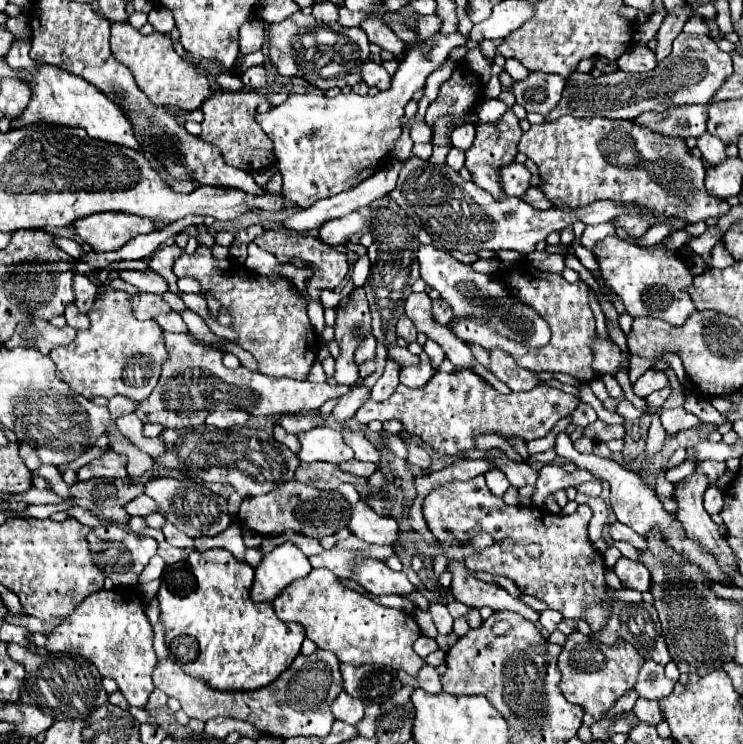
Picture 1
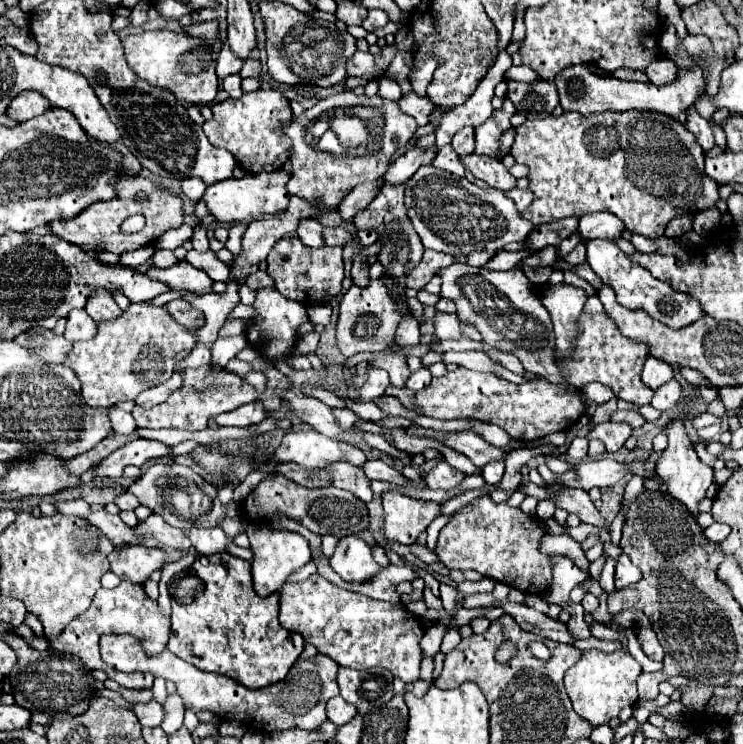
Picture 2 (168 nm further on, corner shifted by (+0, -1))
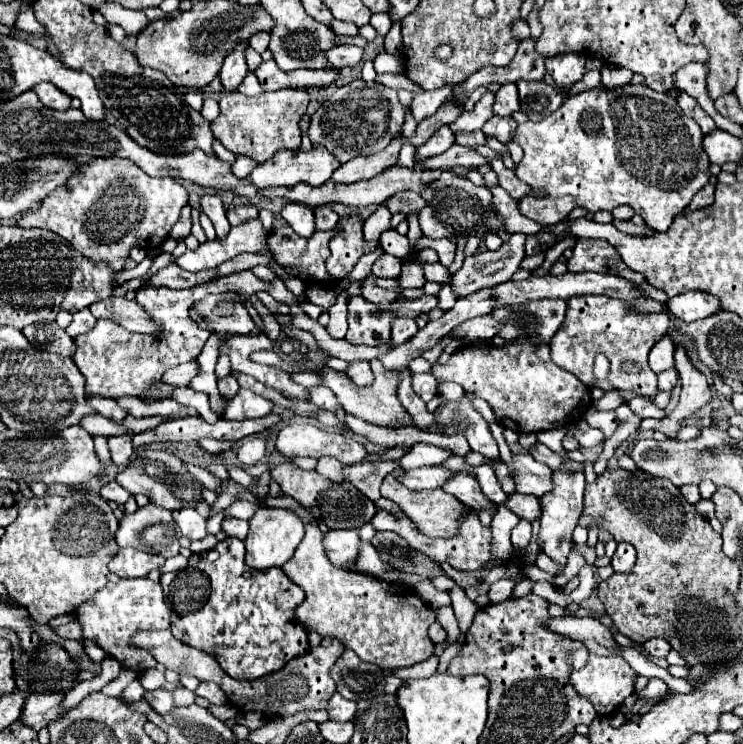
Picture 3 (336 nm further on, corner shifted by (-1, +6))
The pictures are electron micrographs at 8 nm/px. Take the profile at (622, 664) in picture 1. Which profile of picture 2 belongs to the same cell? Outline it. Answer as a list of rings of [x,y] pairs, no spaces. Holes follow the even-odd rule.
[[[619,648],[611,654],[603,652],[603,650],[585,650],[579,658],[579,664],[571,666],[567,672],[565,672],[565,690],[573,702],[573,710],[591,722],[591,726],[601,726],[601,724],[607,724],[611,718],[617,718],[619,712],[625,708],[625,706],[635,706],[637,702],[637,676],[641,674],[641,664],[625,650],[625,648]]]

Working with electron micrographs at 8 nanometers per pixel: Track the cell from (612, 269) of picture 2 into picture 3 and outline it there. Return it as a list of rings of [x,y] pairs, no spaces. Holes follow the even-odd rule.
[[[688,291],[684,295],[672,297],[666,305],[674,313],[674,317],[678,317],[684,323],[692,323],[722,311],[720,301],[716,301],[716,297],[702,291]]]

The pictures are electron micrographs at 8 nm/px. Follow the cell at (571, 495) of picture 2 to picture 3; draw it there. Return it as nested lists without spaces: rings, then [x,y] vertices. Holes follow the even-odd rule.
[[[528,453],[512,455],[512,467],[518,493],[542,497],[552,489],[552,469],[534,461]]]

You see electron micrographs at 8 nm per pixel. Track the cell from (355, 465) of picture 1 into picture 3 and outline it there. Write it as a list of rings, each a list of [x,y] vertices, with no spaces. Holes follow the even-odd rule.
[[[434,465],[434,467],[418,467],[412,471],[406,471],[406,475],[402,477],[402,483],[408,489],[440,489],[444,485],[444,481],[448,481],[448,477],[452,477],[454,471],[444,469],[442,465]]]

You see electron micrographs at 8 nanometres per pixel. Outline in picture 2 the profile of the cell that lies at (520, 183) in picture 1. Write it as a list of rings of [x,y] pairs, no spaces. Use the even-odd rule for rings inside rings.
[[[477,154],[461,156],[461,162],[471,170],[475,178],[487,182],[493,188],[511,190],[517,186],[517,178],[503,166],[503,162],[491,160],[489,156],[477,156]]]

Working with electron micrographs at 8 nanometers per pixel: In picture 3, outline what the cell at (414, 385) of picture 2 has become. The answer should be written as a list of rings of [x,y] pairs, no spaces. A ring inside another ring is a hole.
[[[414,373],[412,375],[412,387],[422,397],[422,401],[430,401],[438,393],[438,381],[430,373]]]

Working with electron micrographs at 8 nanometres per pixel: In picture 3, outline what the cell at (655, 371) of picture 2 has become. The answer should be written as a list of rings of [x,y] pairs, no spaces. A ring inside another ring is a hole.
[[[664,335],[650,351],[650,369],[654,373],[662,373],[664,369],[674,367],[674,341],[670,335]]]

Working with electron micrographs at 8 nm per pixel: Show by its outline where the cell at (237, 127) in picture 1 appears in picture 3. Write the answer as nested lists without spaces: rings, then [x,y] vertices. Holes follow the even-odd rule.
[[[280,89],[246,97],[238,91],[224,93],[220,99],[220,115],[210,123],[214,137],[232,153],[246,155],[256,163],[264,163],[280,149],[300,147],[300,119],[306,113],[310,95],[304,89]]]

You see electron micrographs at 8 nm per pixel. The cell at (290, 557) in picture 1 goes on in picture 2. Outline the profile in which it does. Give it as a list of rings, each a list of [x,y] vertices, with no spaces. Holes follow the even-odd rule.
[[[249,524],[246,530],[250,542],[250,548],[253,550],[253,562],[251,562],[251,572],[253,572],[253,588],[257,596],[265,598],[281,588],[281,584],[287,582],[287,578],[303,568],[311,560],[311,550],[307,540],[301,534],[287,532],[287,530],[271,530],[266,526],[257,526]]]

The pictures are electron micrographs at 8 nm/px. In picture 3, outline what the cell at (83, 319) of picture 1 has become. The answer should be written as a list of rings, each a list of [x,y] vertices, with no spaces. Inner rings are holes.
[[[82,309],[80,313],[74,313],[74,319],[72,319],[72,323],[66,327],[66,333],[68,333],[70,337],[78,337],[78,335],[90,331],[94,325],[96,325],[96,319],[92,317],[90,309]]]

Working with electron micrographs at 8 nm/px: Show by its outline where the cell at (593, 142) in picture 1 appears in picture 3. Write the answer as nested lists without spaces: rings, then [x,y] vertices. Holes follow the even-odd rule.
[[[628,83],[628,85],[622,85],[622,87],[614,87],[614,89],[596,87],[596,89],[588,89],[588,91],[576,93],[576,95],[568,95],[558,111],[554,111],[550,117],[538,121],[538,123],[526,121],[524,125],[518,125],[518,129],[516,129],[514,137],[512,137],[512,141],[518,143],[524,149],[524,159],[516,167],[516,177],[522,179],[524,183],[528,183],[532,189],[544,189],[546,191],[546,197],[540,197],[540,199],[524,197],[518,203],[520,213],[526,215],[528,219],[540,223],[540,225],[556,225],[556,223],[564,221],[574,207],[584,207],[590,213],[596,213],[596,211],[612,211],[618,205],[630,205],[646,221],[648,227],[652,227],[656,231],[666,231],[672,225],[672,219],[690,205],[690,201],[696,195],[696,191],[700,191],[710,181],[710,171],[708,171],[710,161],[708,161],[708,155],[702,149],[702,137],[704,135],[702,135],[698,123],[684,115],[684,111],[678,107],[674,97],[664,95],[664,93],[656,93],[656,91],[648,89],[646,85],[630,85]]]

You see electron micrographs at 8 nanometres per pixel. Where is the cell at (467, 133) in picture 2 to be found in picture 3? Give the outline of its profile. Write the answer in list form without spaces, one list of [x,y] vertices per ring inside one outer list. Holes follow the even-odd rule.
[[[474,131],[474,133],[458,133],[456,135],[456,143],[464,145],[464,147],[478,147],[486,143],[486,135],[482,131]]]

